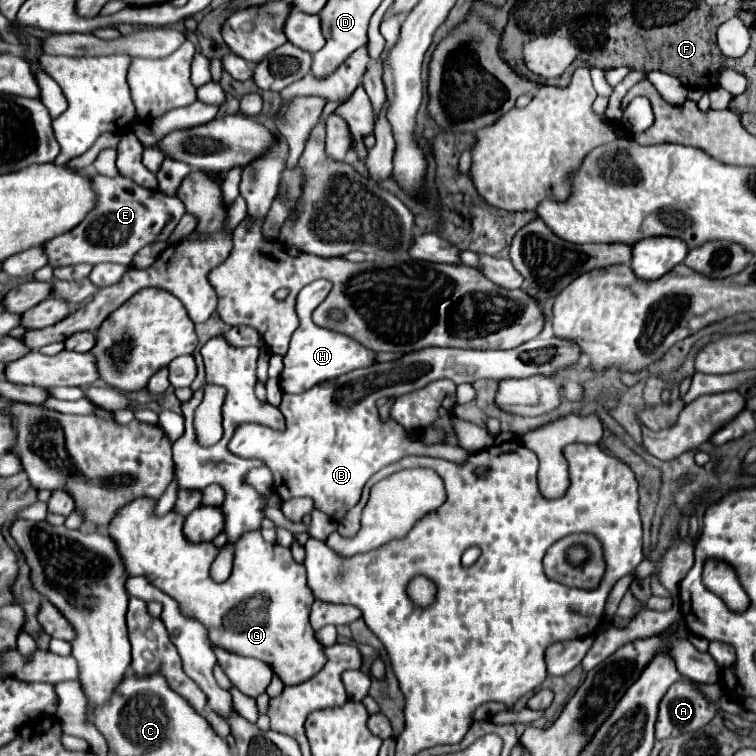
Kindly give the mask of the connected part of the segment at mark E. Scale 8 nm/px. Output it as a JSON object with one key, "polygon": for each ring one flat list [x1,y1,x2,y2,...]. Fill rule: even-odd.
{"polygon":[[90,176,92,190,96,192,96,208,72,230,44,242,48,266,76,266,76,264,124,264,130,266,134,254,152,242,166,242,186,213,177,196,164,196,160,190,146,190,122,176]]}

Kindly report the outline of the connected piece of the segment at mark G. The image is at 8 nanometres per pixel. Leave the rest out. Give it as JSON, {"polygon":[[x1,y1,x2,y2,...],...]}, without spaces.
{"polygon":[[138,498,130,504,126,504,116,518,108,524,108,534,116,540,120,554,124,558,124,566,128,568,130,576,144,576,148,578,156,588,172,596,176,602,180,602,180,608,196,616,208,630,210,630,210,640,212,644,240,654,248,658,258,658,264,664,268,664,274,674,284,682,284,686,294,686,300,682,306,682,312,678,320,668,326,664,326,654,324,646,316,640,314,630,310,626,310,608,314,604,312,590,306,584,306,570,302,564,298,564,290,550,280,546,280,544,268,544,264,542,260,532,250,532,244,534,244,540,236,544,236,554,234,554,234,568,228,580,224,582,214,582,210,578,210,564,214,562,218,548,210,542,202,544,192,544,186,540,182,532,184,516,176,512,168,512,166,516,158,518,154,516,154,500]]}

